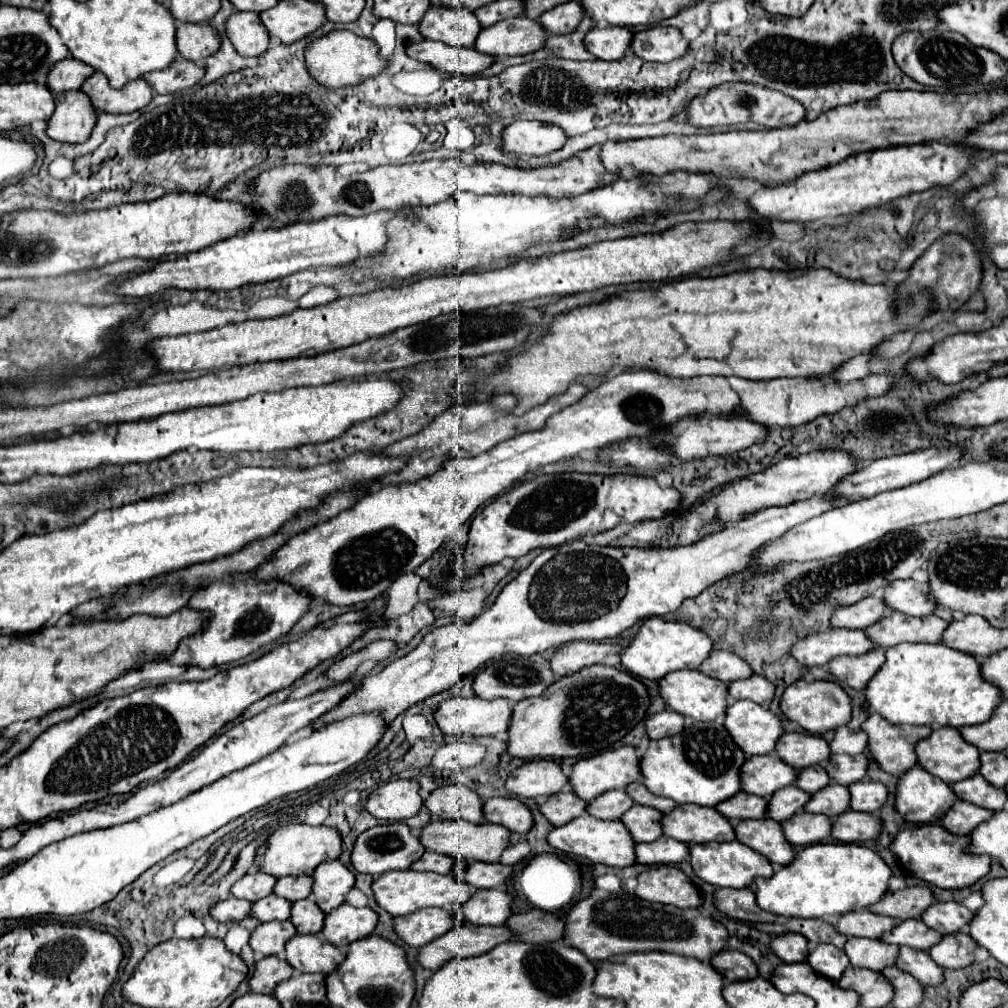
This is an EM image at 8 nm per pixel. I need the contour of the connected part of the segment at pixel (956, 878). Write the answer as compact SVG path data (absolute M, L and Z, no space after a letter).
M935 824L935 826L915 826L915 828L901 830L891 842L889 850L895 854L901 866L915 878L933 884L937 888L953 890L953 888L967 888L989 872L989 862L991 862L989 856L965 854L963 848L967 844L969 838L949 834L945 828Z

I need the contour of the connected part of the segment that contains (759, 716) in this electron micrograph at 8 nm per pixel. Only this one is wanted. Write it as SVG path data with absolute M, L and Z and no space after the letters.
M737 700L725 712L725 728L745 756L773 754L775 742L783 734L781 720L761 704Z

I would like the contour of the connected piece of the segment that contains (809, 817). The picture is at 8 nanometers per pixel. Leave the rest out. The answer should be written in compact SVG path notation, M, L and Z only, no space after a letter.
M799 812L781 824L785 840L793 846L809 846L827 840L831 834L831 820L823 814Z

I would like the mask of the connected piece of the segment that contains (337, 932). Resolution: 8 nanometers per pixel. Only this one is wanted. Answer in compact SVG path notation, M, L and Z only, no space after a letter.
M352 888L339 908L325 916L323 938L337 948L347 948L347 944L365 938L377 926L377 914L368 906L367 896L357 888Z

